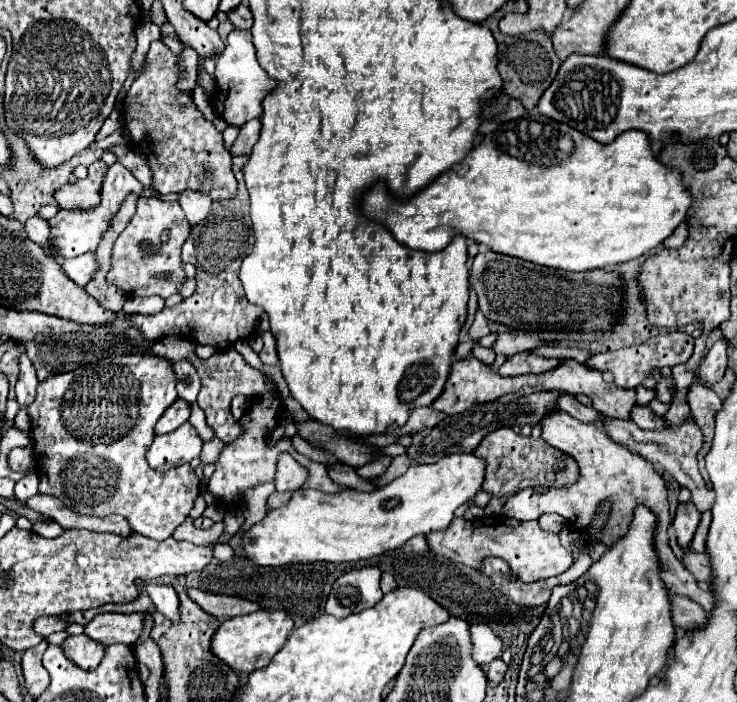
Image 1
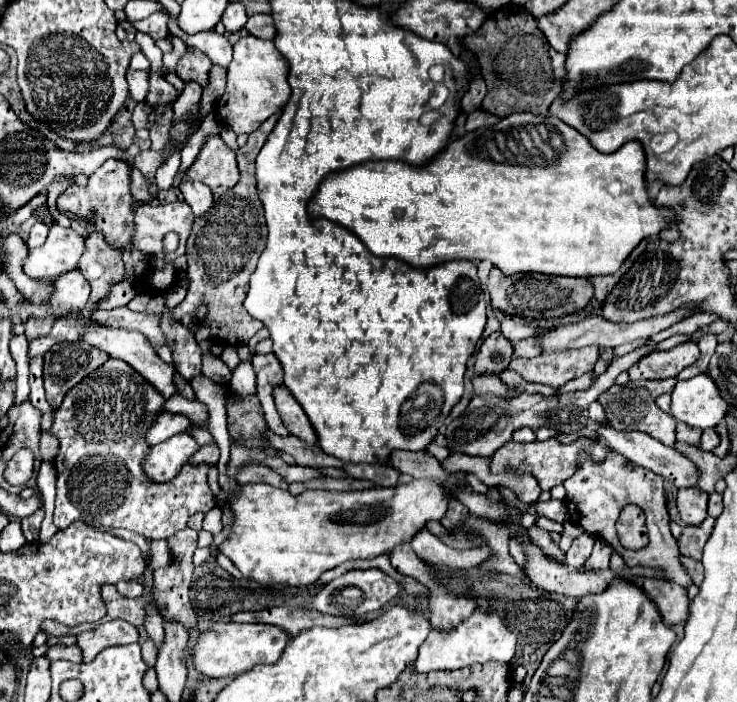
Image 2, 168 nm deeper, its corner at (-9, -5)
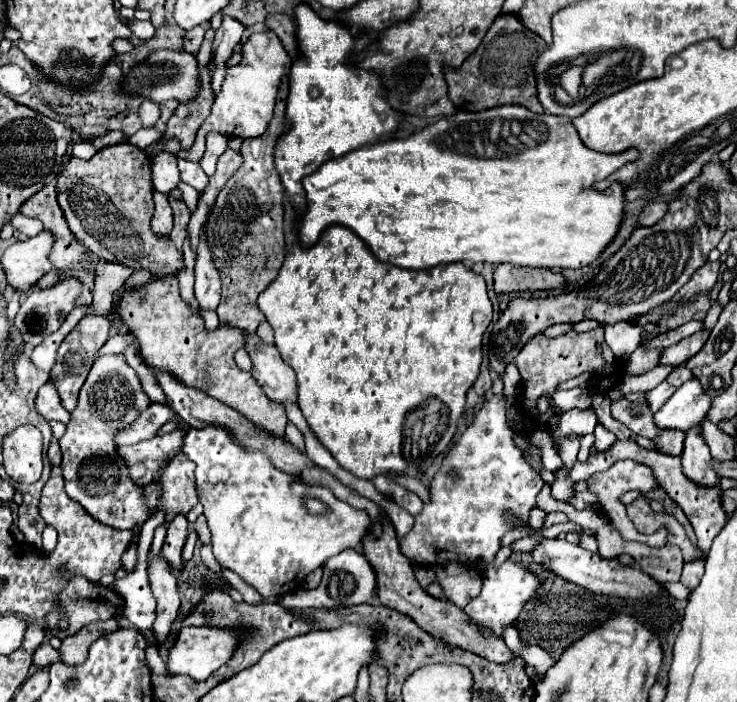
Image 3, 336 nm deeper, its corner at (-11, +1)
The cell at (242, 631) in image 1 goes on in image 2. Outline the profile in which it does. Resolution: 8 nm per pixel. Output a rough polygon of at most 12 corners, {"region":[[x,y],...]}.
{"region":[[214,623],[190,659],[204,677],[274,663],[288,635],[274,625]]}

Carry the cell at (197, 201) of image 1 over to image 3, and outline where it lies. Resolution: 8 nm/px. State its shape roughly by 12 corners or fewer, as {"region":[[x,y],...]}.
{"region":[[178,159],[180,179],[198,193],[208,187],[208,175],[198,163]]}

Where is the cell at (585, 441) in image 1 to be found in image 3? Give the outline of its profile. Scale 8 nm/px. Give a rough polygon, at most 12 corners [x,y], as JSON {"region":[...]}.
{"region":[[616,461],[588,479],[598,509],[626,541],[660,549],[668,543],[662,527],[640,535],[620,501],[630,489],[658,487],[652,469]]}

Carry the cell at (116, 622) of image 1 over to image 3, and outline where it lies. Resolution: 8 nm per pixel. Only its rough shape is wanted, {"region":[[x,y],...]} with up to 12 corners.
{"region":[[118,619],[84,625],[62,639],[60,661],[82,665],[90,645],[118,631]]}

